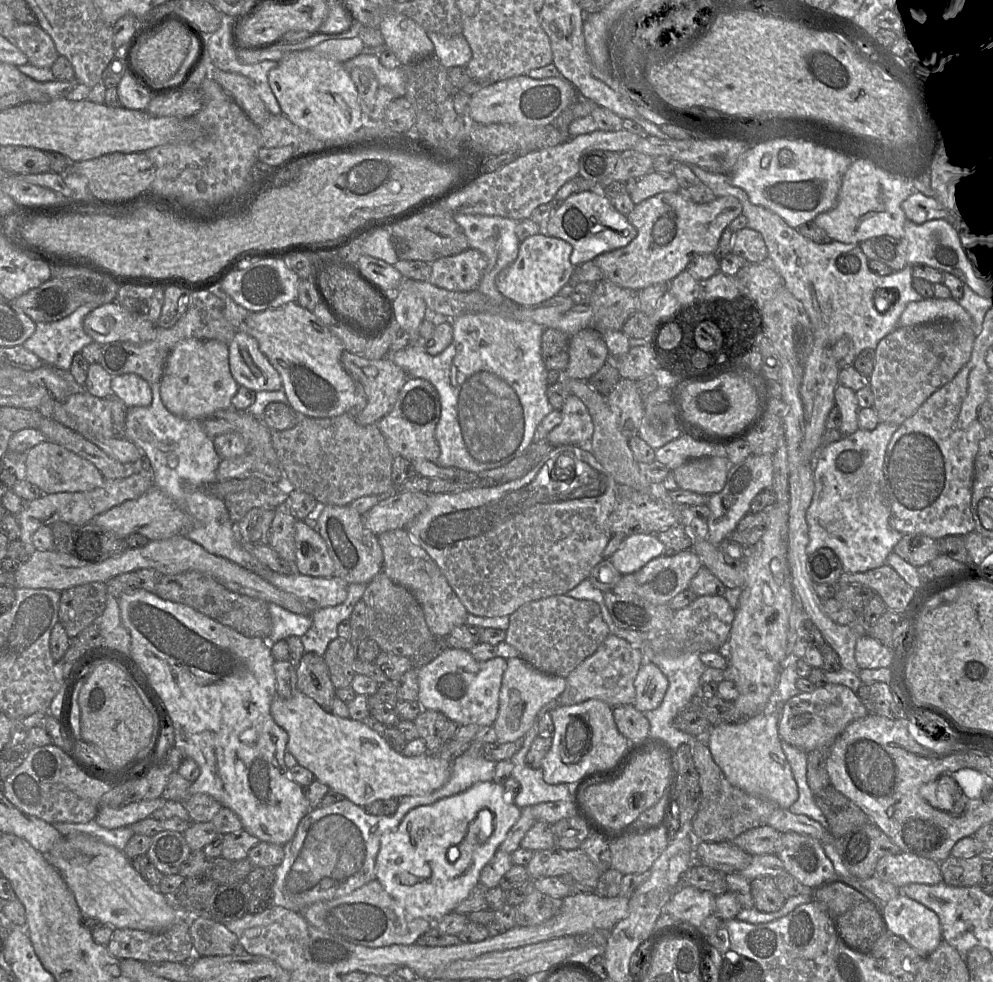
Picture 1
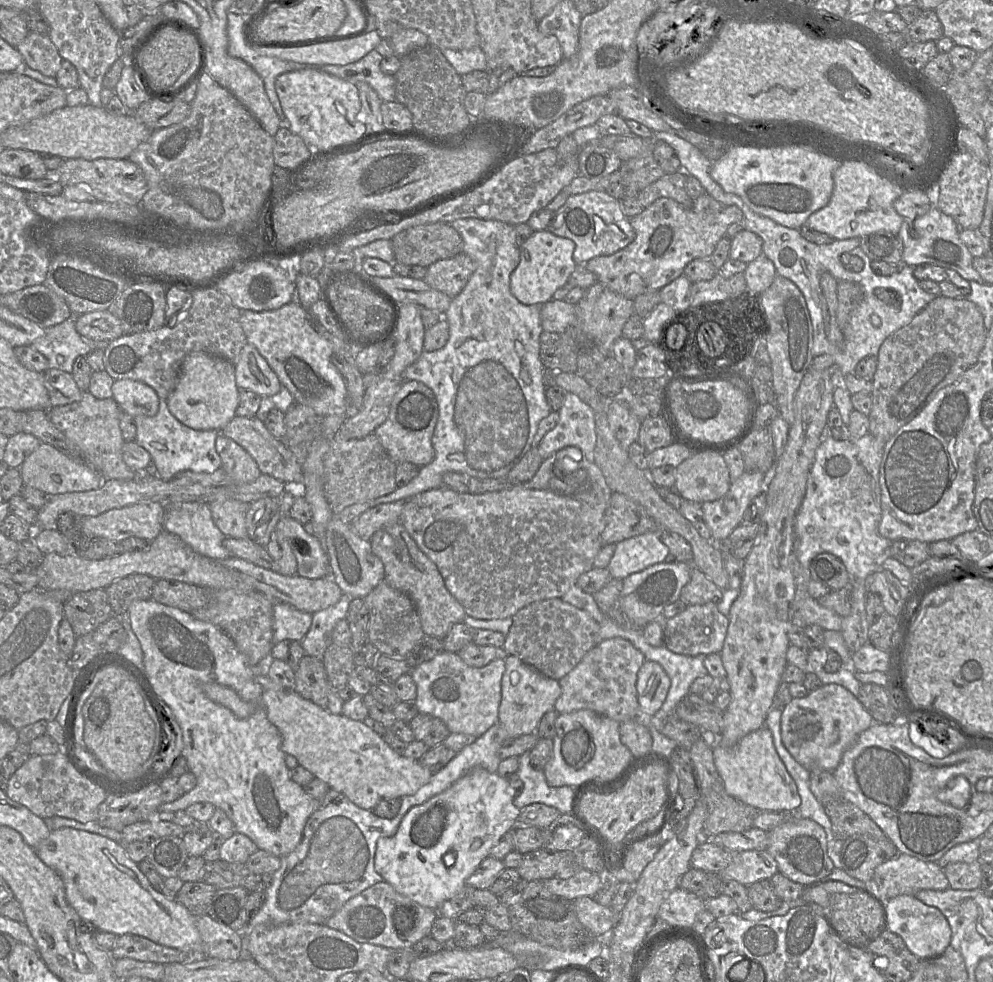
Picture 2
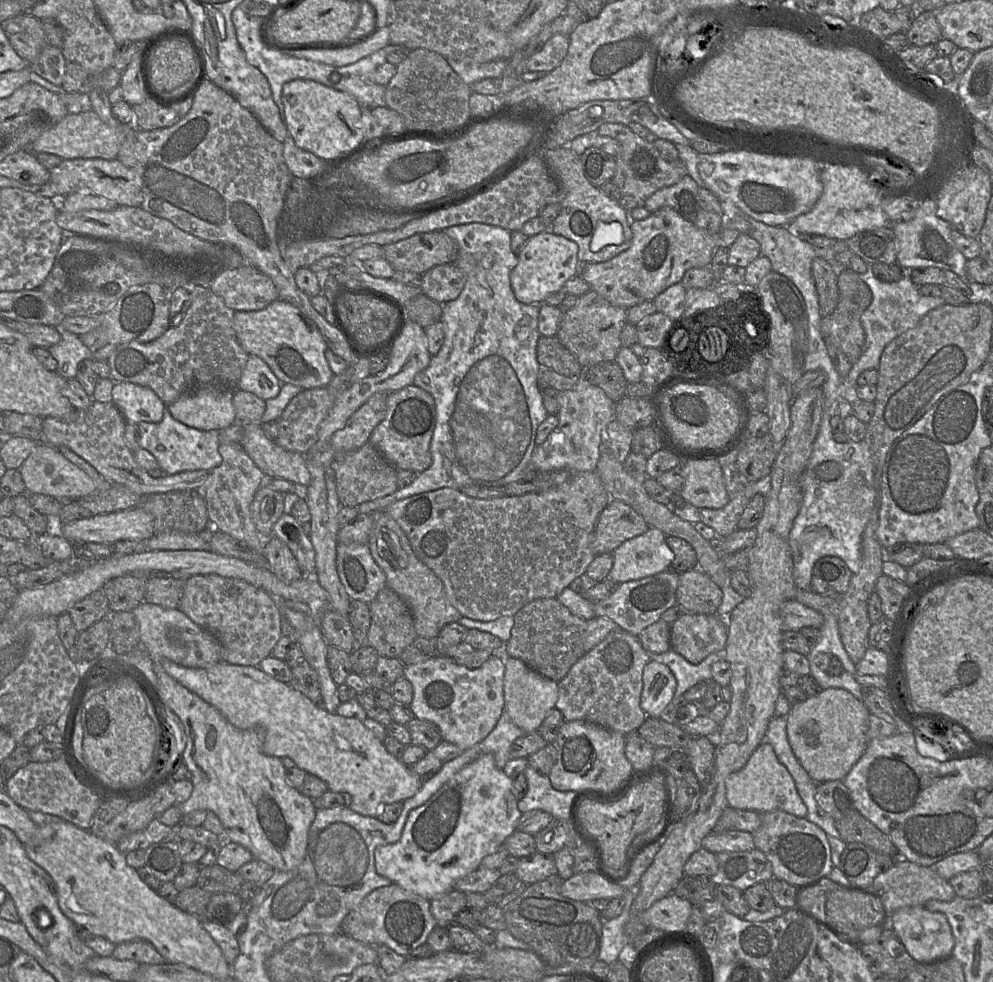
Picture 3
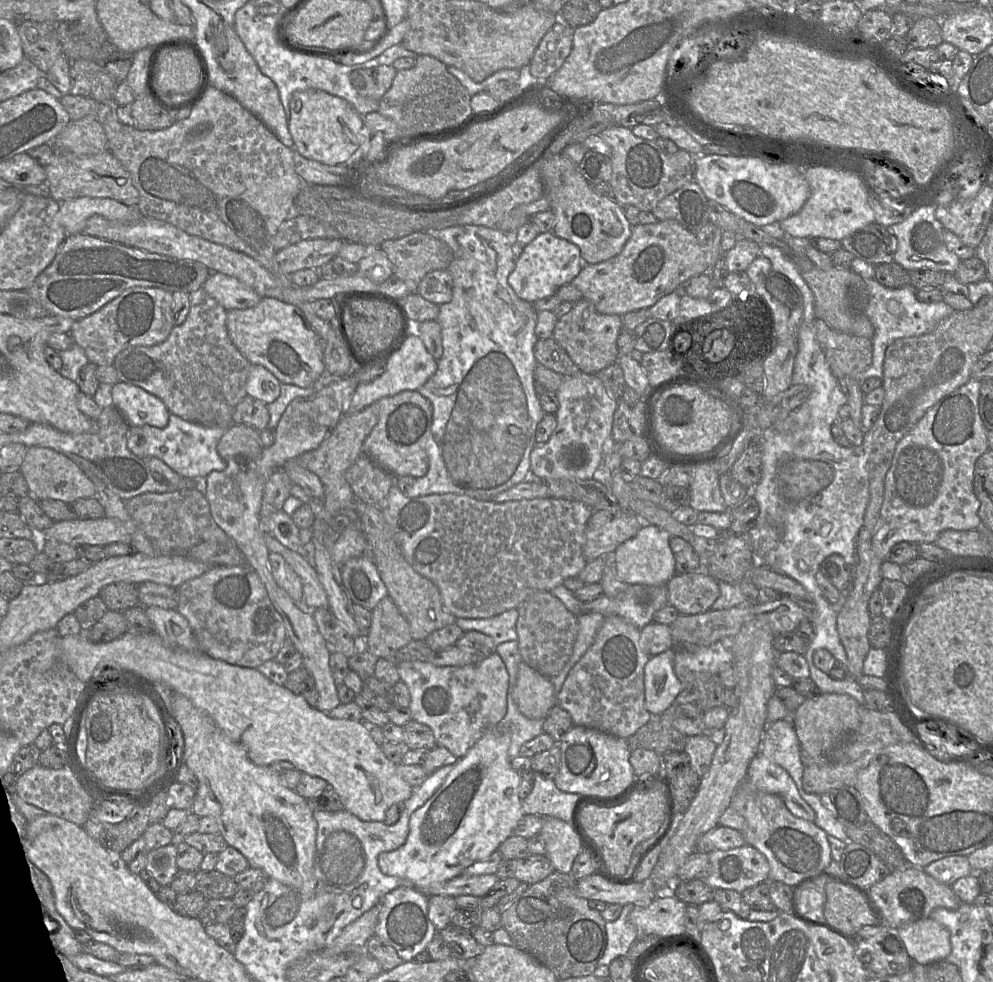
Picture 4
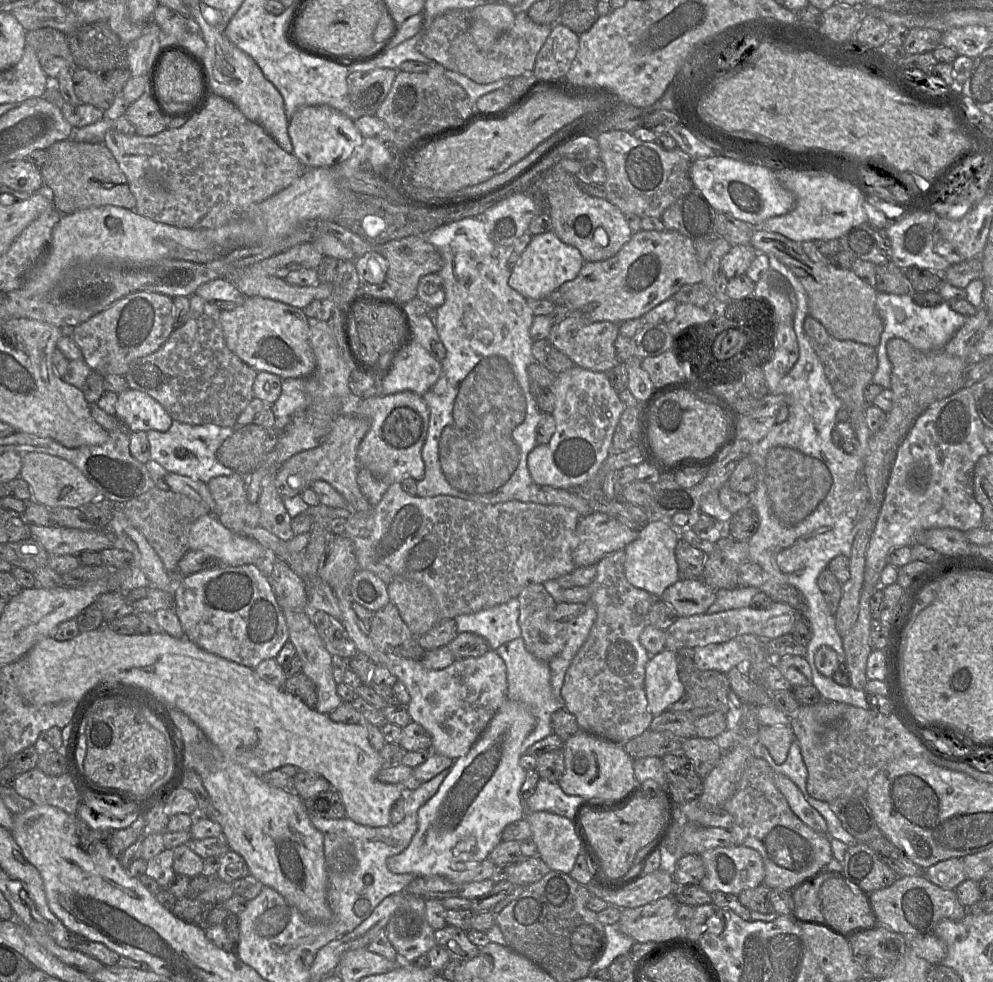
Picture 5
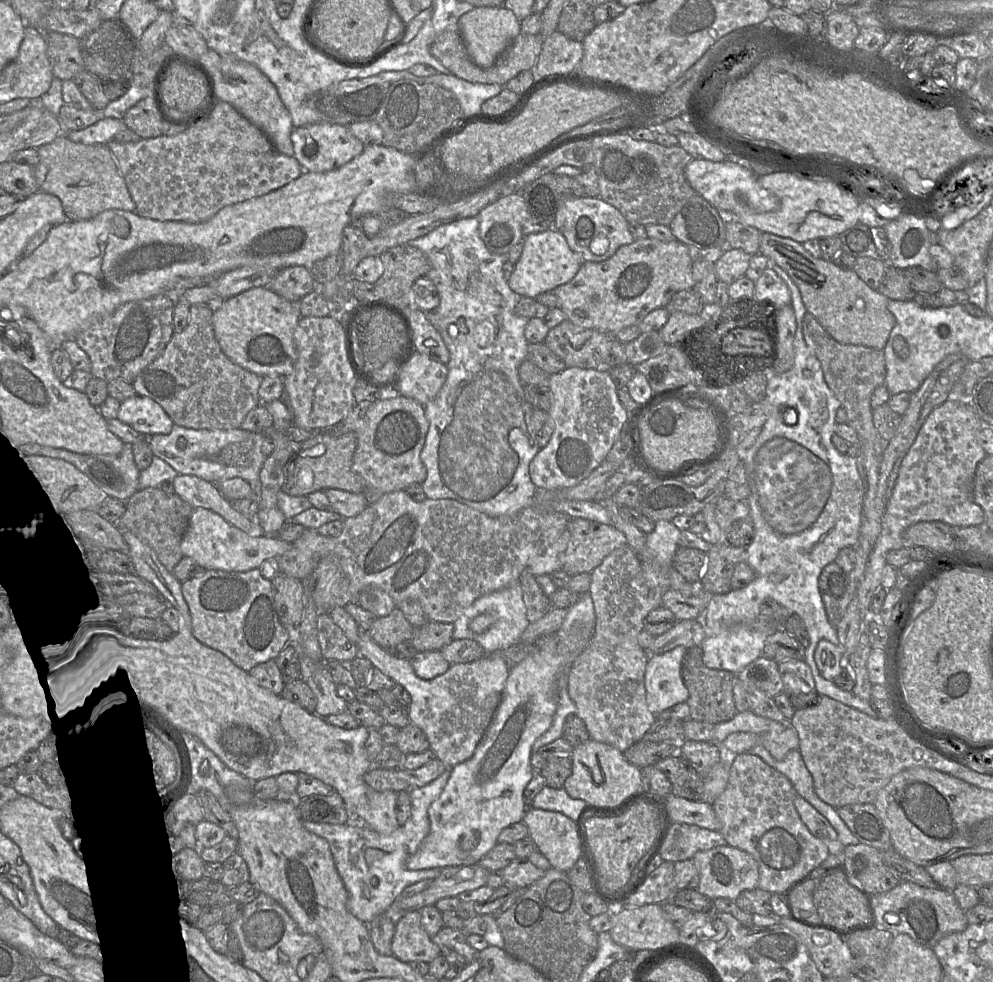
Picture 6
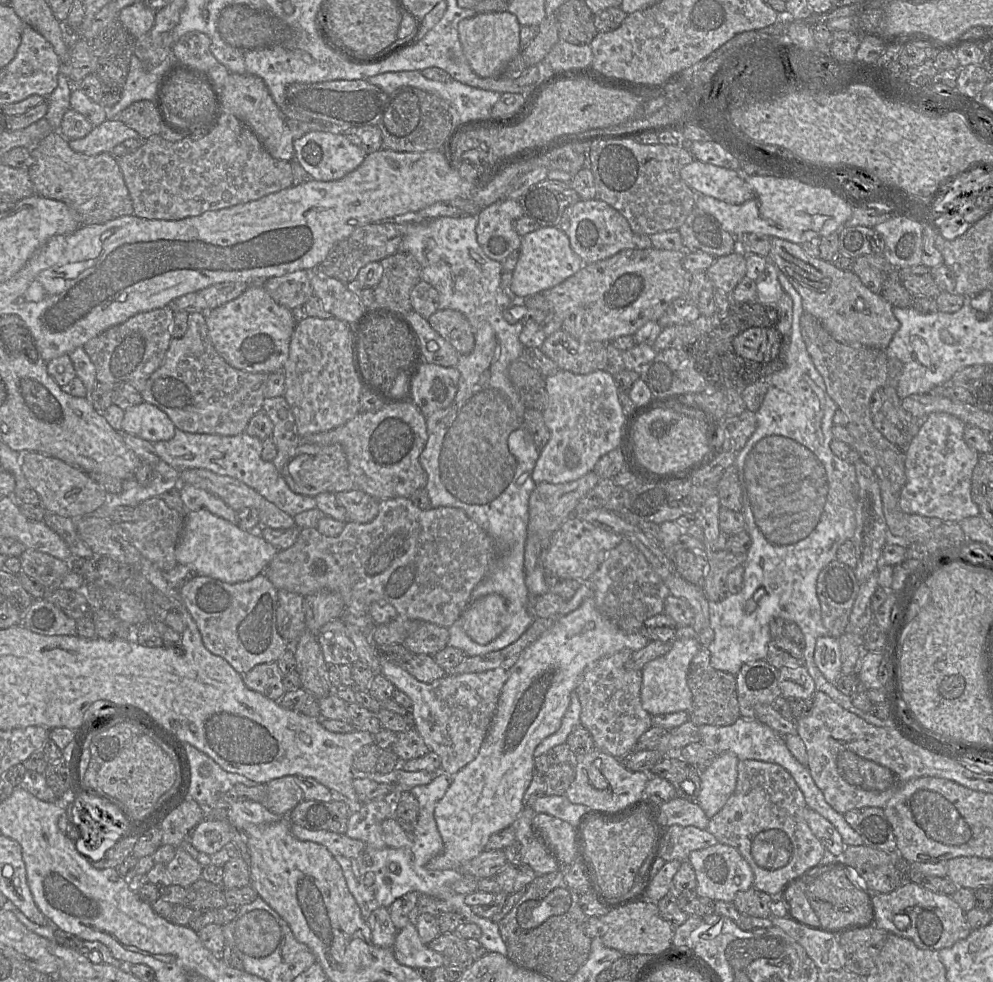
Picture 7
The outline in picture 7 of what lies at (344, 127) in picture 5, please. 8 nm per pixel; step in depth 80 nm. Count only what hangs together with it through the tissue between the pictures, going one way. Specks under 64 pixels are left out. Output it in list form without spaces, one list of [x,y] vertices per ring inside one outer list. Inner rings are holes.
[[[312,131],[293,141],[295,160],[318,181],[339,180],[357,169],[368,155],[363,149],[349,141],[344,134]]]

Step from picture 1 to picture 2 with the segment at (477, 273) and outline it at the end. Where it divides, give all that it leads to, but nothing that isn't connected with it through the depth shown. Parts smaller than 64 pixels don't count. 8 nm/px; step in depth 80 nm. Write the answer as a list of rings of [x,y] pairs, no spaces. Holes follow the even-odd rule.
[[[461,253],[430,265],[424,280],[434,289],[454,298],[464,289],[476,268],[476,262]]]

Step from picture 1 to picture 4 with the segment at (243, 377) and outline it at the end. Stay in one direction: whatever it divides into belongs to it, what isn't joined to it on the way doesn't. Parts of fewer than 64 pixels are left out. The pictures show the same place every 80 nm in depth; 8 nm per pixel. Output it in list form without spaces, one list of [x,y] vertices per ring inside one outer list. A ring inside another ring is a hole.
[[[252,364],[247,377],[246,392],[267,405],[280,396],[281,382],[265,367]]]

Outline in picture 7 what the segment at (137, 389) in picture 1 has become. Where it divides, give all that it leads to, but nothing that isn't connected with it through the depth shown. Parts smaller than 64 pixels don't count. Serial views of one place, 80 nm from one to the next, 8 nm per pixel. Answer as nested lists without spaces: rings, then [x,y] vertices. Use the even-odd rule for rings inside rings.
[[[146,401],[124,410],[122,430],[151,443],[173,438],[176,427],[165,412]]]

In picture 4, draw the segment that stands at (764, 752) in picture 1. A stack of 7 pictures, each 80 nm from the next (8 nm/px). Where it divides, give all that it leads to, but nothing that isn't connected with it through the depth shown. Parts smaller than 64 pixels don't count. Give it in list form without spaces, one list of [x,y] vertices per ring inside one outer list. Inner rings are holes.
[[[758,753],[750,762],[747,779],[760,791],[781,797],[787,809],[795,816],[814,822],[814,810],[802,799],[788,772]]]

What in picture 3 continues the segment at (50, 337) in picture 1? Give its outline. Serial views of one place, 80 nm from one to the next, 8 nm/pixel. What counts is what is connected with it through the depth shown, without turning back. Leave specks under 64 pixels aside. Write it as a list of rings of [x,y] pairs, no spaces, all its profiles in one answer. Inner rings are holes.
[[[60,329],[61,340],[48,348],[48,351],[57,361],[56,372],[66,380],[76,378],[78,364],[91,359],[89,348],[80,337],[67,330]]]

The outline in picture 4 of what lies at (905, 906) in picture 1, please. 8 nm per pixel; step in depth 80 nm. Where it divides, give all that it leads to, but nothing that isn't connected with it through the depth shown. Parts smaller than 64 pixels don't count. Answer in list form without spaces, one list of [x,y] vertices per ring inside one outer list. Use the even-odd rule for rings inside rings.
[[[931,917],[903,924],[898,933],[914,963],[946,960],[951,953],[949,930]]]

